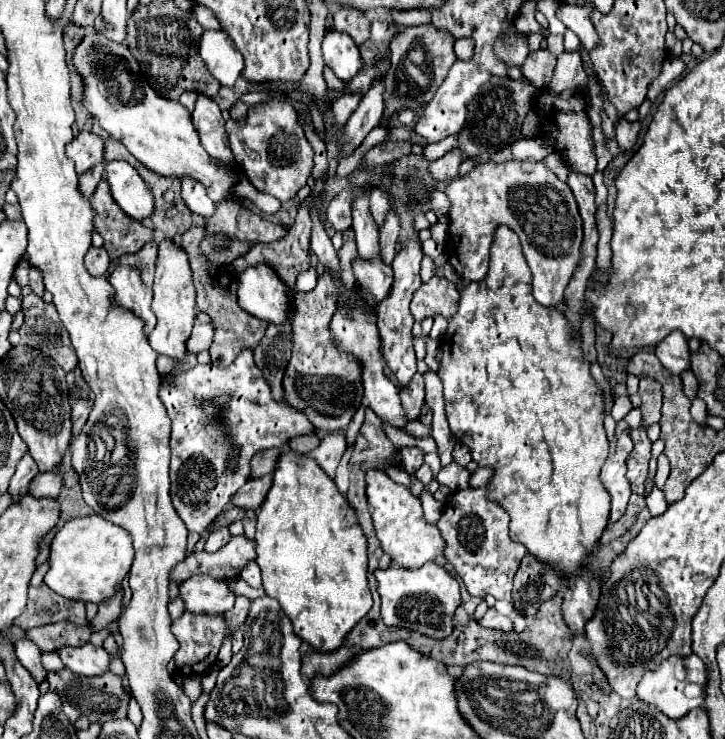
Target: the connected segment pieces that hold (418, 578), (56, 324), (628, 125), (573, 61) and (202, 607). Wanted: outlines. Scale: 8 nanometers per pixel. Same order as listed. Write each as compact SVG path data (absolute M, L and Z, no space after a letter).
M427 562L417 570L405 568L387 568L377 570L375 574L381 594L381 618L387 626L405 626L429 638L441 640L453 632L453 614L461 604L457 580L439 564Z
M31 292L27 298L23 298L23 312L25 322L19 328L21 340L25 344L37 346L41 352L53 358L65 372L75 370L77 356L65 326L59 322L57 308L53 304L43 302L43 298Z
M625 118L619 120L619 124L615 126L617 132L617 144L621 152L627 152L635 146L637 142L637 134L639 134L639 122L627 122Z
M579 50L563 52L561 56L557 56L555 74L549 88L553 88L555 92L563 92L567 88L573 92L585 90L585 70L581 66Z
M203 574L181 582L179 594L185 600L185 608L193 614L223 614L231 610L235 602L235 594L225 580Z

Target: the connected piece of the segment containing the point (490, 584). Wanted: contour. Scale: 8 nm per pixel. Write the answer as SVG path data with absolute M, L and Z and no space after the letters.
M485 488L455 490L445 502L437 526L447 542L445 558L465 582L467 592L479 598L491 594L495 600L509 600L513 574L527 550L509 538L509 514L485 498Z

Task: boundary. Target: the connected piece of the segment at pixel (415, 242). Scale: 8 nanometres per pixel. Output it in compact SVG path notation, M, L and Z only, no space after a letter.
M411 238L403 244L403 248L397 252L397 256L393 258L393 274L395 274L395 282L393 282L393 290L389 292L389 298L385 298L385 302L381 302L377 306L377 328L381 334L381 350L383 350L383 358L387 362L387 366L391 368L391 372L395 374L399 386L405 386L409 382L409 378L413 378L415 370L415 352L413 352L413 336L411 336L411 328L413 328L413 316L409 312L409 304L411 298L415 294L415 290L421 286L421 278L419 278L419 264L423 260L423 250L421 250L421 240L419 238Z

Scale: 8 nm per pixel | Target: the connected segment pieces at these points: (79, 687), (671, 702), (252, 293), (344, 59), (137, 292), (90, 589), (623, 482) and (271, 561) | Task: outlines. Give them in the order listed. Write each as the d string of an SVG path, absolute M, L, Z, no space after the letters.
M63 668L59 672L53 670L47 672L47 682L49 682L49 690L61 696L63 712L71 722L75 722L79 716L89 716L89 722L109 722L117 718L127 718L127 706L131 696L123 688L121 678L111 672L105 672L101 678L85 678Z
M695 654L671 656L661 662L659 668L647 670L637 686L637 698L647 702L667 718L683 718L689 710L699 708L701 698L705 698L705 666L701 666L701 658L697 658Z
M267 264L239 274L239 306L271 324L285 324L291 316L291 298L285 282Z
M337 30L327 32L323 38L323 60L343 82L349 82L363 68L359 48L353 38Z
M119 264L113 274L109 276L111 286L117 290L117 300L119 304L125 304L125 308L133 310L139 318L145 320L145 334L153 330L155 318L153 312L149 310L149 302L153 300L151 288L147 288L141 280L141 272L133 266Z
M93 514L69 520L51 542L51 568L45 584L63 598L101 604L121 586L131 568L131 536L125 528Z
M625 420L617 422L615 428L615 452L607 456L603 468L601 468L601 484L605 486L605 490L611 494L611 518L609 522L617 522L621 520L621 516L625 514L627 508L627 500L631 496L631 486L629 480L625 478L625 460L629 456L629 452L633 450L633 442L629 438L629 426Z
M287 452L281 454L279 462L277 462L277 470L275 470L275 478L273 478L273 486L261 506L261 512L257 516L257 564L261 568L261 578L263 578L263 588L265 592L275 598L281 604L281 610L285 612L285 616L291 620L295 634L311 644L315 650L325 650L331 652L335 648L339 648L343 644L343 638L351 632L351 628L369 612L369 608L373 606L371 602L371 592L369 592L369 584L367 584L367 542L365 536L361 534L361 526L357 526L357 518L355 518L355 510L351 510L351 506L347 504L347 500L339 494L335 482L331 478L327 478L327 474L317 466L317 462L309 460L309 458L301 458L301 454L297 452Z

